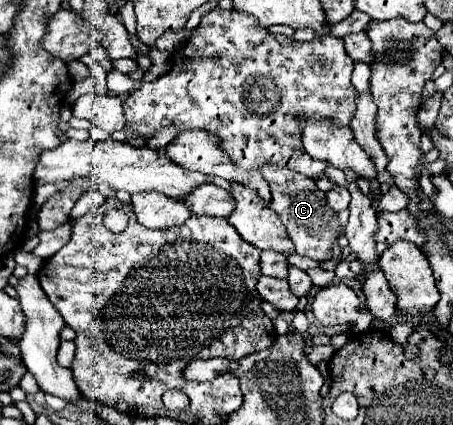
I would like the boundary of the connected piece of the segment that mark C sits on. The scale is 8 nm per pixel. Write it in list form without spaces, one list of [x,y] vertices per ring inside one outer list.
[[[262,166],[262,176],[268,180],[272,190],[272,202],[270,208],[280,216],[282,224],[286,226],[290,240],[296,246],[296,252],[300,256],[308,256],[318,262],[326,262],[332,258],[332,246],[342,236],[342,226],[338,222],[338,214],[334,214],[326,202],[326,196],[322,190],[318,190],[316,182],[312,178],[294,174],[286,168],[276,166]]]

